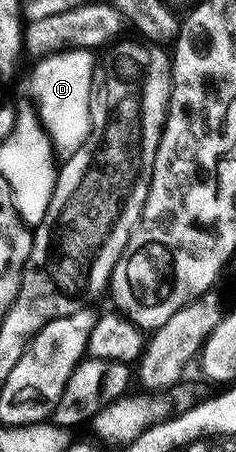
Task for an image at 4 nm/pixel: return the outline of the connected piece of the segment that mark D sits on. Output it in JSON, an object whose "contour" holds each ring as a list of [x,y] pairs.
{"contour":[[[73,49],[46,55],[34,64],[31,71],[30,98],[39,113],[39,120],[47,130],[51,146],[63,157],[68,157],[86,141],[91,129],[90,79],[93,77],[96,56],[91,51]]]}

